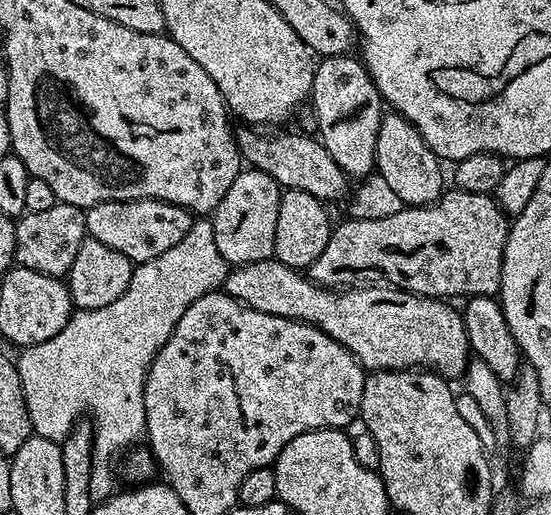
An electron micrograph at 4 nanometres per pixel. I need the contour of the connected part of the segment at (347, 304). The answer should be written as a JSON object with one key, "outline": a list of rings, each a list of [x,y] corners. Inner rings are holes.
{"outline":[[[275,258],[235,265],[224,279],[222,288],[230,298],[242,302],[247,308],[262,310],[262,314],[274,314],[278,318],[300,320],[322,330],[334,338],[334,342],[346,346],[346,350],[350,350],[369,373],[427,370],[445,378],[460,378],[468,368],[470,349],[463,315],[448,305],[451,303],[435,296],[413,296],[391,286],[353,286],[347,290],[324,288]]]}

